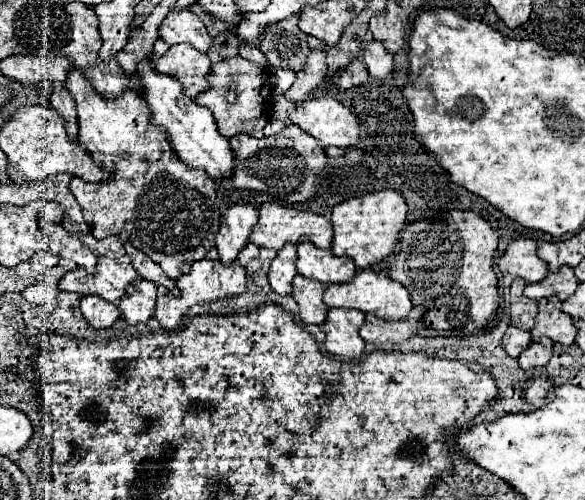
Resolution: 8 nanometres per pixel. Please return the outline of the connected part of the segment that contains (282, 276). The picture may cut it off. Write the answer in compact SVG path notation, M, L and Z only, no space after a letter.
M285 244L277 256L273 258L271 262L271 268L269 268L269 274L267 274L267 280L269 280L269 286L275 294L289 294L289 284L293 280L293 276L297 274L295 270L295 262L297 262L297 250L295 250L295 244Z

